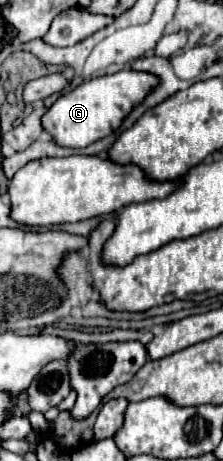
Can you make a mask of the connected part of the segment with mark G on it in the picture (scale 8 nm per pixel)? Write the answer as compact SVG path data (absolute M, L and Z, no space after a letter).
M120 70L112 76L86 80L72 92L62 94L52 104L52 108L42 118L42 126L54 136L58 144L70 148L84 148L116 132L124 122L124 118L158 86L158 82L160 82L158 76L136 70Z

